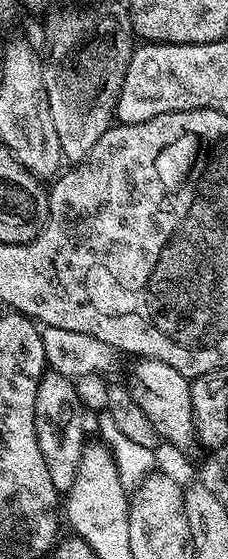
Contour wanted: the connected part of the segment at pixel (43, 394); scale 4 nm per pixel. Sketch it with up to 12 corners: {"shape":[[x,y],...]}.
{"shape":[[70,378],[37,383],[35,439],[51,483],[68,491],[87,410]]}

